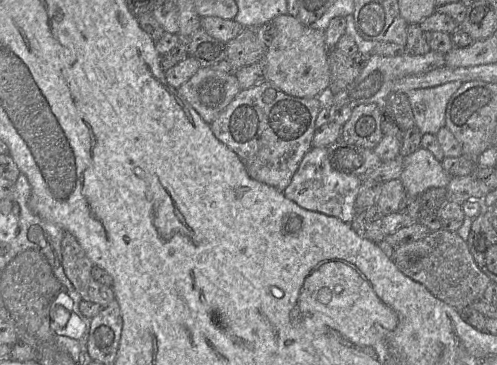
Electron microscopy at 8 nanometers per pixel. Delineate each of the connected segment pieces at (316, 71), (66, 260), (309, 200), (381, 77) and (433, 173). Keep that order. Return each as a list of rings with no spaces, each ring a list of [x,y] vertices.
[[[280,15],[270,22],[275,30],[263,64],[264,79],[282,92],[299,98],[318,97],[329,85],[329,50],[325,44],[325,32],[304,26],[297,17]]]
[[[64,233],[61,249],[64,272],[82,300],[107,307],[115,299],[114,291],[92,277],[94,264],[71,233]]]
[[[312,147],[283,193],[304,209],[334,216],[350,224],[357,214],[355,201],[361,184],[361,176],[344,174],[332,168],[327,147]]]
[[[432,50],[423,55],[404,53],[394,57],[371,54],[358,77],[345,89],[331,96],[331,105],[347,105],[355,108],[361,104],[382,104],[393,93],[393,86],[398,80],[411,75],[421,75],[443,66],[445,66],[445,54]]]
[[[424,148],[403,158],[400,180],[408,195],[419,196],[429,188],[447,187],[452,176],[433,154]]]

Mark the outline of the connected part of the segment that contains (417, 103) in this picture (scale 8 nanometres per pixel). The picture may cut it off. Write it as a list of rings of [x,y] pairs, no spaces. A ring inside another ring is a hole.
[[[456,80],[406,92],[414,114],[415,126],[422,135],[436,135],[445,126],[447,104],[462,83]]]

